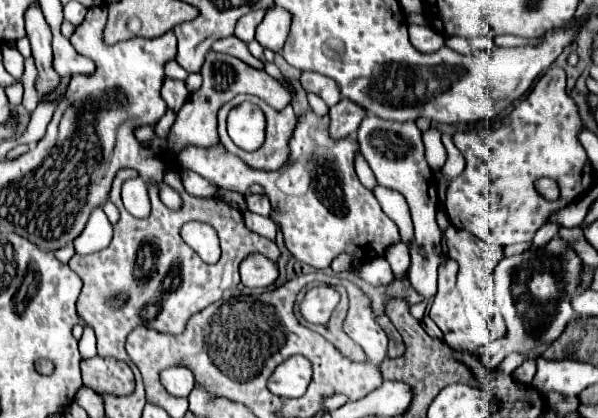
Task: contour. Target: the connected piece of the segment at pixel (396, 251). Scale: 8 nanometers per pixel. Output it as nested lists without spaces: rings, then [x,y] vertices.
[[[396,243],[392,247],[386,249],[386,261],[390,263],[394,275],[398,279],[404,279],[406,273],[408,273],[408,267],[410,267],[410,253],[408,253],[408,245],[404,243]]]

